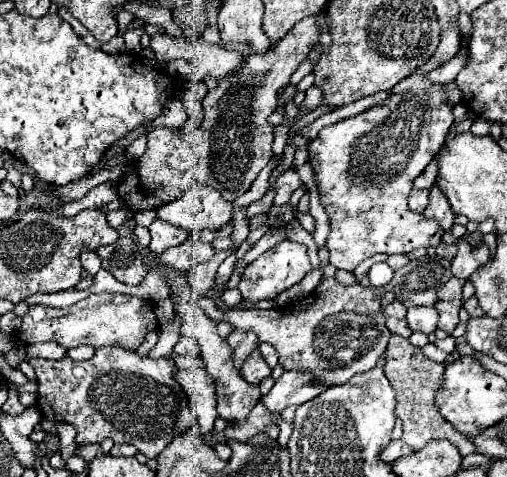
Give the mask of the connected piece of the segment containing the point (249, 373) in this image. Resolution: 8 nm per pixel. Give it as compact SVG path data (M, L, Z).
M251 353L249 357L247 357L247 361L243 363L243 367L239 369L239 373L241 373L241 377L249 383L249 385L259 385L265 377L269 377L271 375L271 367L265 363L265 359L261 357L261 359L255 359L255 353Z

